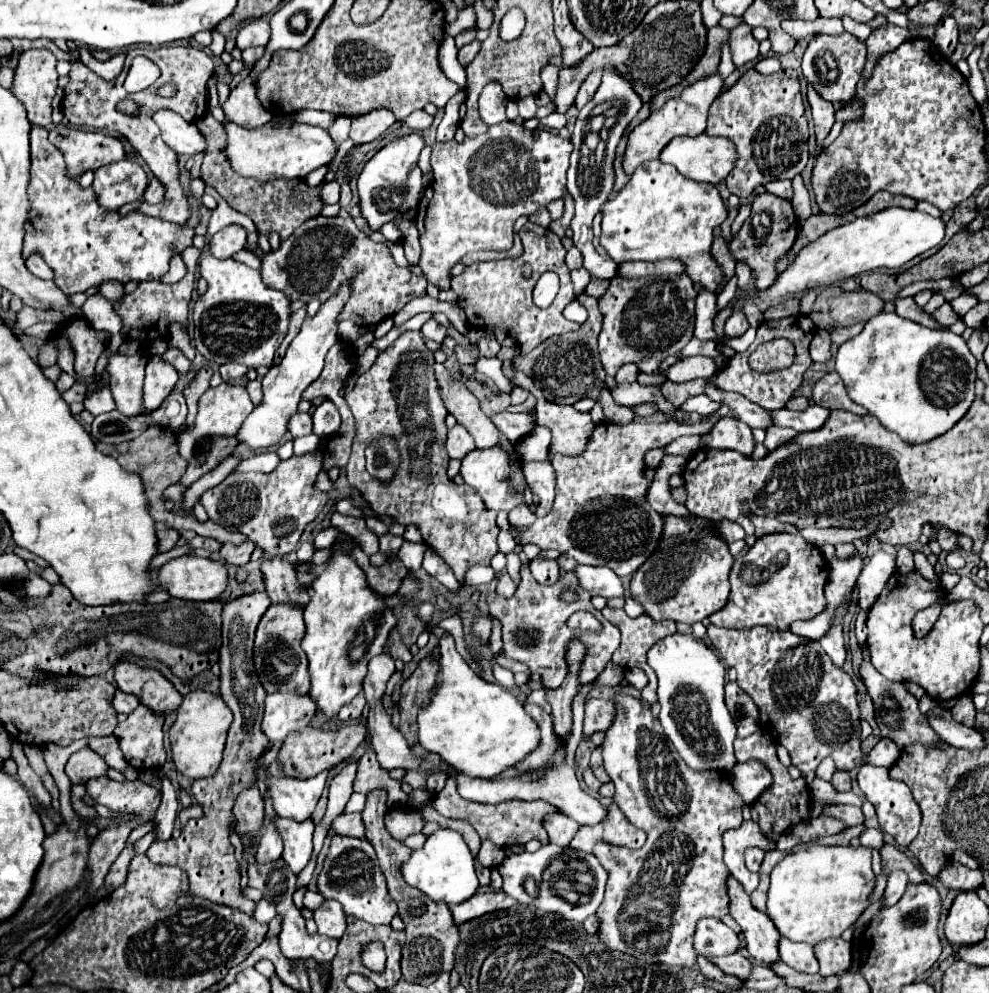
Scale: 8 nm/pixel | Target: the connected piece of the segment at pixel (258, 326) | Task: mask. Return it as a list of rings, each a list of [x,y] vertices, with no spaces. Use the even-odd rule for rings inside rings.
[[[212,255],[202,257],[200,261],[200,275],[208,281],[208,291],[204,295],[198,297],[194,311],[192,311],[192,319],[194,319],[194,343],[196,343],[196,351],[218,365],[224,363],[242,363],[250,369],[254,367],[272,367],[272,359],[276,349],[280,347],[282,339],[288,333],[288,323],[290,323],[290,299],[282,293],[276,291],[268,285],[264,285],[262,277],[258,271],[250,269],[244,263],[238,263],[234,259],[216,259]]]

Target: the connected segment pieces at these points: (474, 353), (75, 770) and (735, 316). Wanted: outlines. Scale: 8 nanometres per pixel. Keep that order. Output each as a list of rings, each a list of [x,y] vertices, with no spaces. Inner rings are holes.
[[[456,345],[454,353],[456,353],[456,359],[458,359],[460,363],[466,363],[466,365],[474,365],[474,363],[480,359],[480,351],[478,351],[478,347],[472,347],[472,349],[464,349],[464,347]]]
[[[88,747],[76,751],[70,757],[70,761],[66,763],[68,779],[72,783],[80,783],[80,785],[86,785],[90,779],[106,775],[106,771],[108,771],[106,761],[100,755],[96,755],[92,749],[88,749]]]
[[[734,311],[728,319],[726,319],[726,325],[724,325],[724,333],[728,337],[738,337],[742,333],[746,333],[748,329],[748,321],[746,321],[746,315],[742,311]]]

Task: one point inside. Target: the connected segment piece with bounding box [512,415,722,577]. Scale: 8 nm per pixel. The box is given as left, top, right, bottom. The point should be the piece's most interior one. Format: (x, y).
(604, 488)

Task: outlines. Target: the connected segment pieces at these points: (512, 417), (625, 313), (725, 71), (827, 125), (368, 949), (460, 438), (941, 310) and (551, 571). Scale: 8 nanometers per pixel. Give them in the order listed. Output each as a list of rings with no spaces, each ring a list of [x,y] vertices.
[[[502,411],[502,413],[496,413],[490,417],[492,423],[508,437],[508,441],[518,441],[522,439],[524,435],[528,435],[534,427],[534,417],[528,415],[528,413],[508,413],[508,411]]]
[[[682,275],[622,279],[616,277],[600,299],[604,325],[598,337],[600,361],[608,375],[626,363],[636,363],[644,373],[658,373],[658,363],[676,355],[690,339],[696,321],[696,289],[692,279]]]
[[[726,39],[726,43],[722,45],[722,61],[720,61],[720,73],[722,77],[728,77],[732,71],[736,69],[734,61],[732,61],[732,53],[730,53],[730,39]]]
[[[808,85],[808,103],[812,107],[812,119],[814,119],[814,127],[816,127],[816,141],[822,143],[828,137],[828,133],[834,125],[836,109],[834,109],[832,103],[824,101],[810,85]]]
[[[366,943],[362,947],[362,963],[374,973],[384,973],[384,963],[386,963],[386,953],[380,943]]]
[[[456,425],[454,429],[448,431],[446,449],[448,449],[450,459],[462,461],[464,455],[468,455],[468,451],[474,451],[474,449],[476,449],[476,445],[474,445],[472,435],[470,435],[462,425]]]
[[[944,303],[942,307],[938,307],[938,309],[932,313],[932,317],[934,317],[936,323],[940,323],[942,327],[950,327],[952,323],[958,321],[958,315],[952,311],[952,307],[950,307],[948,303]]]
[[[536,557],[532,563],[530,563],[530,571],[534,575],[534,579],[542,585],[548,585],[548,583],[556,583],[558,581],[558,563],[552,561],[552,559],[544,559],[544,557]]]

